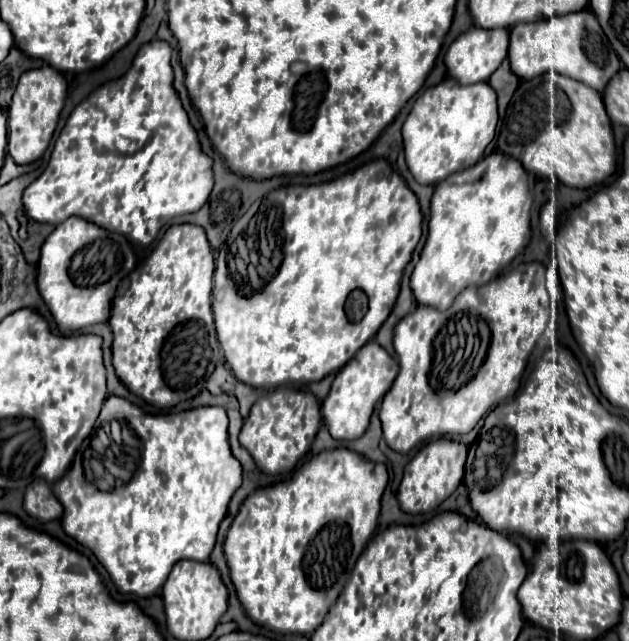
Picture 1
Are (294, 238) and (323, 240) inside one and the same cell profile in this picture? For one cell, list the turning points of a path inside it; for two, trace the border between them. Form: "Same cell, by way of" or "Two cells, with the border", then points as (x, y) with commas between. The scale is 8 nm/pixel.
Same cell, by way of (309, 240)

